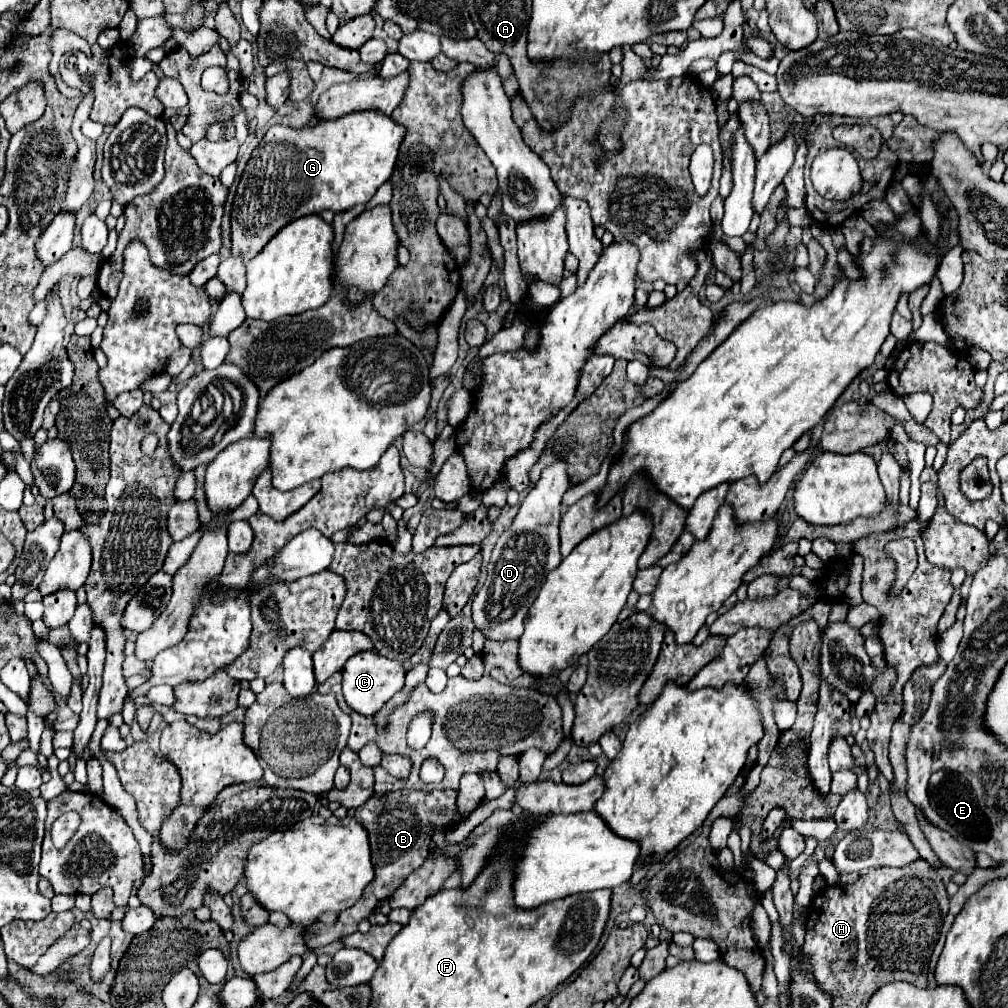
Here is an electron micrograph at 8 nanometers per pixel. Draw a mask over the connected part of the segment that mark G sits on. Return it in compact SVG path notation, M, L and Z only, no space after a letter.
M353 112L303 128L271 126L259 146L251 152L237 184L231 208L231 256L241 256L243 262L249 262L283 226L301 216L321 214L323 210L345 212L357 204L367 204L377 188L389 180L401 140L403 126L395 124L389 116L379 116L379 112Z

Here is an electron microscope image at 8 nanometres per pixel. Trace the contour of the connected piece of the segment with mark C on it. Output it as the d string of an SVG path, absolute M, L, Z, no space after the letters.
M359 652L347 660L343 668L343 696L345 702L363 716L373 716L383 708L383 704L393 698L395 692L403 688L405 672L403 666L397 660L387 660L381 656L375 656L375 652Z

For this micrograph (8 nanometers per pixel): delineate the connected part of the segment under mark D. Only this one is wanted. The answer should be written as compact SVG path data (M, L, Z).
M555 462L545 468L533 490L521 502L513 524L499 536L487 564L487 580L473 598L473 622L487 640L517 640L523 634L523 620L529 612L529 604L535 602L547 574L561 564L559 508L569 486L565 462Z

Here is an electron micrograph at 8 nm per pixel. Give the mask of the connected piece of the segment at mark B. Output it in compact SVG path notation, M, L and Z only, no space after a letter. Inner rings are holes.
M399 790L399 792L387 792L383 796L371 796L361 808L355 812L355 820L367 830L369 844L371 844L371 862L375 868L373 882L363 890L363 896L347 910L337 914L337 922L333 926L325 924L311 924L305 928L305 946L307 948L321 948L331 944L333 940L341 940L353 932L357 932L357 924L367 918L377 902L387 900L403 880L423 866L429 850L429 830L431 824L445 826L451 822L451 818L457 814L457 792L455 790ZM435 808L441 808L443 812L433 812Z

